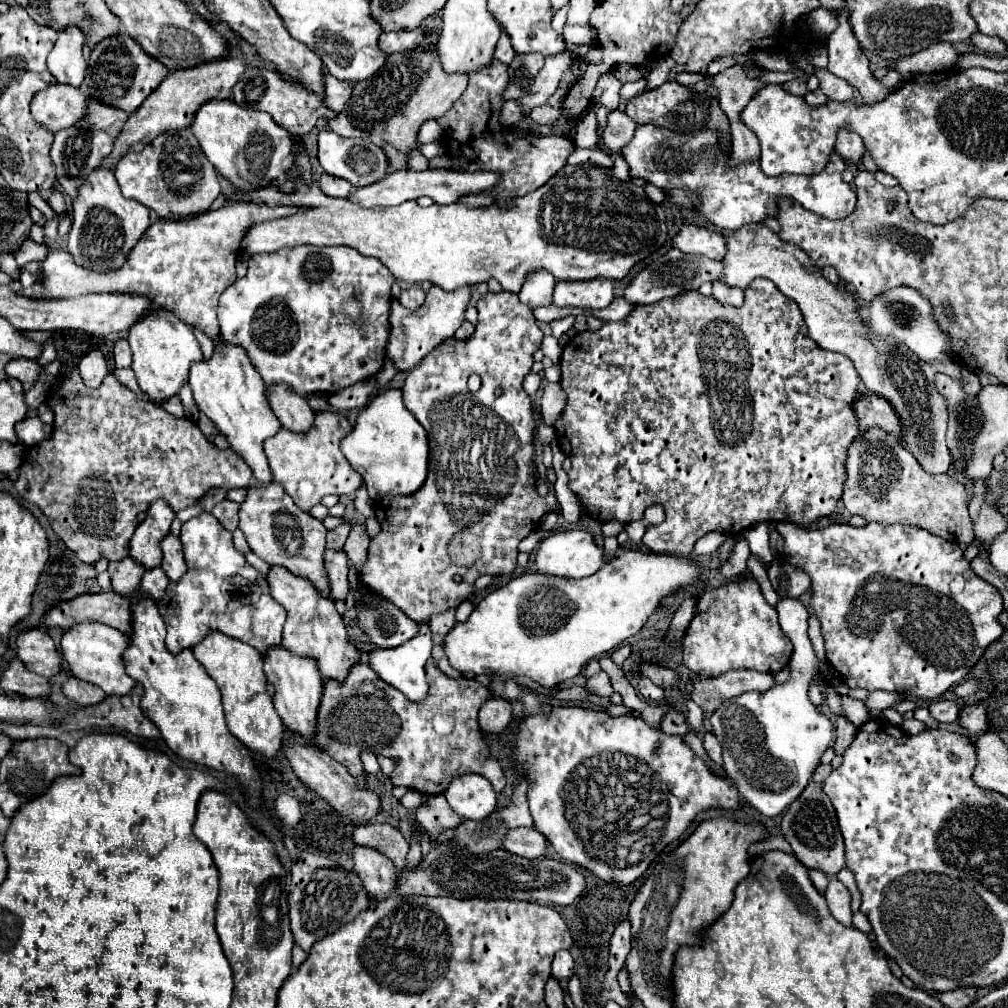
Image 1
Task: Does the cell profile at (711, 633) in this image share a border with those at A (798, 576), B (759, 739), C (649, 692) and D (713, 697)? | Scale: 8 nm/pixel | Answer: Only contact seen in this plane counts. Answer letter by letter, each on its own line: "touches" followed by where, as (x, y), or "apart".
A: apart
B: touches (784, 634)
C: apart
D: touches (737, 669)

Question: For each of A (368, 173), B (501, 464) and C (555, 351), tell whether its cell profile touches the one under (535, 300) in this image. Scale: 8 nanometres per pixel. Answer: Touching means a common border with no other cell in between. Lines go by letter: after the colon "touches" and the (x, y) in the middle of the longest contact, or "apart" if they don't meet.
A: apart
B: touches (523, 302)
C: apart

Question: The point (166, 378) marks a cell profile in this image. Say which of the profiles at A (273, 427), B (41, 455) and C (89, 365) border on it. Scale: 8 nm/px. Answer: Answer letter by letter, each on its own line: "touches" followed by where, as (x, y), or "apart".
A: touches (190, 369)
B: touches (152, 402)
C: apart

